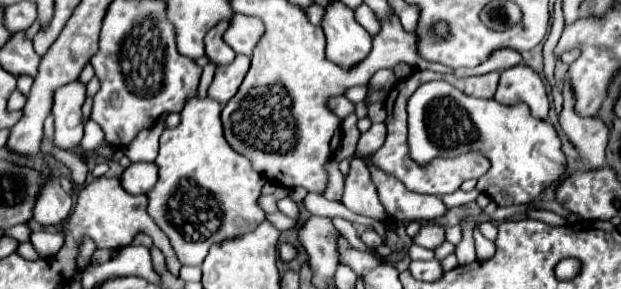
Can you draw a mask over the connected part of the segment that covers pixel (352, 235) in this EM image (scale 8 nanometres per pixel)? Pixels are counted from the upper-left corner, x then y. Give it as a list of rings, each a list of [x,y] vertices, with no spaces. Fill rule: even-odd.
[[[336,217],[336,219],[334,219],[334,225],[336,225],[336,229],[338,229],[342,235],[346,235],[346,237],[348,237],[348,241],[350,241],[350,245],[352,245],[352,247],[362,249],[362,241],[356,237],[356,229],[354,229],[354,225],[352,225],[350,221]]]

